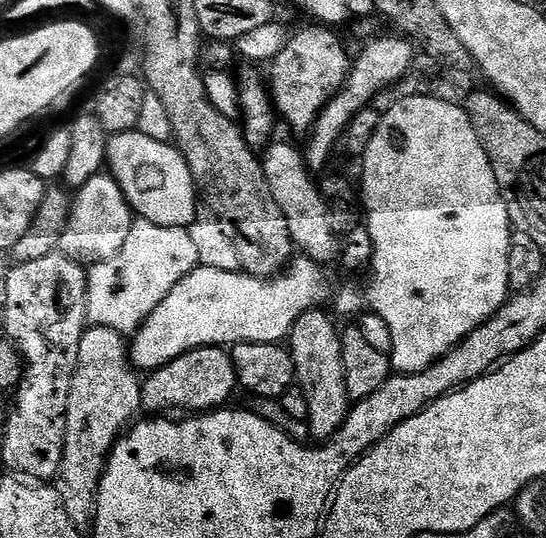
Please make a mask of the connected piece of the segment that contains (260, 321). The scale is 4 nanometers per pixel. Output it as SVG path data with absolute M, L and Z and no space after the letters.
M306 256L296 257L282 274L266 280L240 271L196 268L189 276L185 276L185 280L181 280L181 284L177 284L177 288L173 288L173 292L169 292L169 296L165 296L165 300L161 300L161 304L130 339L131 364L136 371L150 372L160 370L182 354L206 346L234 348L240 342L282 343L302 314L324 305L322 302L327 298L327 278L323 270L320 263Z

